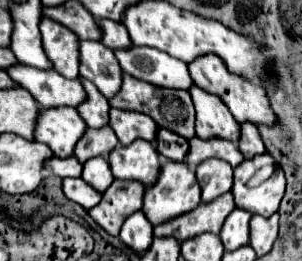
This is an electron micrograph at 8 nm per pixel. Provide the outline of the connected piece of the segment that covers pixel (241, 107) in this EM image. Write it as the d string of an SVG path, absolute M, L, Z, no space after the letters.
M207 54L207 58L195 58L195 62L189 62L187 68L191 70L191 78L193 82L211 92L217 94L225 106L231 110L233 118L241 124L241 122L253 122L253 124L275 124L275 114L269 106L269 98L265 94L265 90L257 84L257 82L247 82L247 78L239 78L237 74L231 74L227 70L227 66L223 66L221 58L215 58L215 54Z

